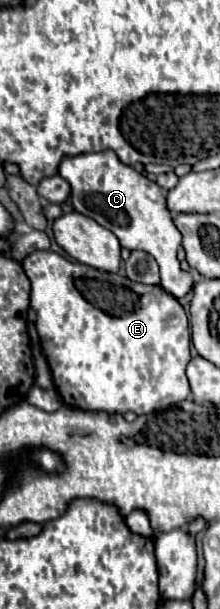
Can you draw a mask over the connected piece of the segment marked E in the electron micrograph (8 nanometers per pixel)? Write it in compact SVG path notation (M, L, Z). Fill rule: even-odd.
M35 251L33 255L29 255L23 261L23 269L31 281L31 305L37 311L35 325L37 325L37 331L41 337L41 347L47 357L49 369L53 373L53 383L55 383L63 403L67 403L69 407L85 409L85 411L105 411L105 413L121 413L121 415L125 415L127 411L133 411L137 415L147 415L153 411L167 409L169 405L175 405L179 401L185 401L191 395L191 389L189 389L189 383L185 377L185 367L187 367L187 361L191 359L191 351L189 351L191 335L189 335L187 315L185 315L181 303L175 297L171 297L161 285L137 283L137 281L131 281L117 273L107 273L107 271L99 271L99 269L93 269L83 263L69 261L53 251Z

